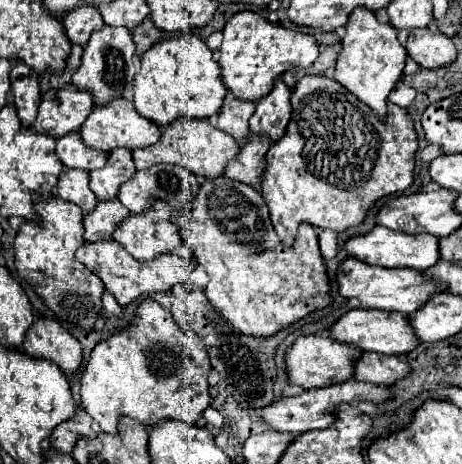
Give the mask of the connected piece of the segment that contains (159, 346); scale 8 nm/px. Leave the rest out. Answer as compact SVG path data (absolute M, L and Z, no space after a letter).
M146 298L128 326L114 330L112 336L94 346L80 378L82 406L102 432L110 434L116 434L120 416L130 416L144 426L164 418L196 424L210 404L208 372L210 360L204 342L196 334L182 330L172 312Z

